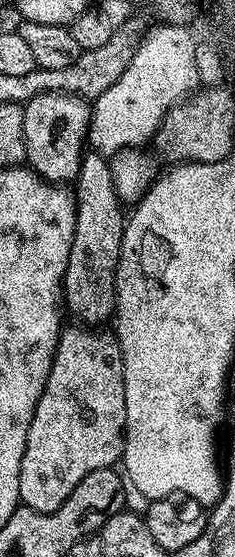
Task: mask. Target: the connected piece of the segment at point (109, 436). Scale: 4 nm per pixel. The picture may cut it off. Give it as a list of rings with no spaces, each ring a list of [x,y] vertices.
[[[90,324],[67,325],[58,338],[56,352],[52,360],[52,368],[48,372],[48,380],[44,384],[44,392],[40,392],[40,400],[36,404],[36,412],[32,416],[32,424],[28,428],[28,440],[24,444],[24,460],[20,464],[20,502],[36,512],[52,512],[72,496],[76,484],[88,476],[88,472],[96,472],[100,468],[111,468],[121,459],[124,440],[126,439],[126,405],[124,404],[124,360],[120,352],[120,344],[113,333],[105,334],[105,329],[95,328]]]

